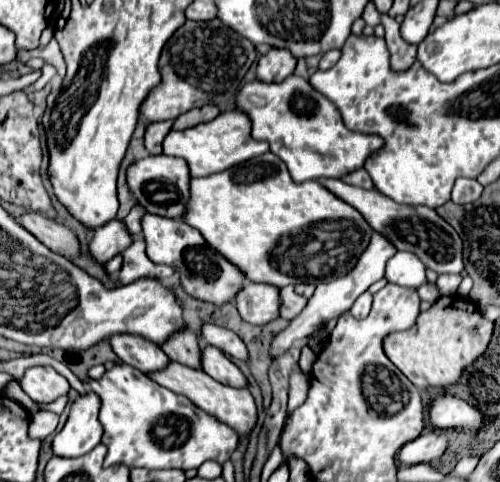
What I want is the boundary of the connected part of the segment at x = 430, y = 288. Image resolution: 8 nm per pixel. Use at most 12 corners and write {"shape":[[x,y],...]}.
{"shape":[[424,283],[416,291],[422,301],[434,301],[440,297],[434,283]]}

